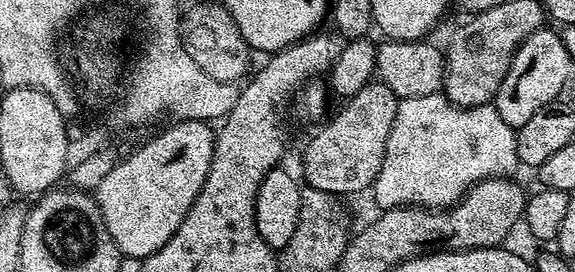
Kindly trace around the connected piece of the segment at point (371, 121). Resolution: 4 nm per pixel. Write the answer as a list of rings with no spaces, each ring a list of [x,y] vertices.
[[[379,82],[362,86],[358,94],[345,99],[344,109],[333,120],[325,119],[309,138],[304,148],[303,183],[314,190],[331,192],[337,198],[344,198],[347,192],[367,193],[378,178],[397,103],[398,97]]]

